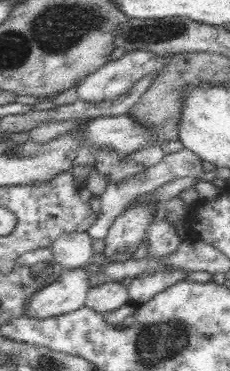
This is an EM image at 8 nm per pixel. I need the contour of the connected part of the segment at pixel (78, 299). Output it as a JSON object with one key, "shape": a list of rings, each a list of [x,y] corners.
{"shape":[[[87,265],[63,268],[51,284],[30,295],[24,314],[31,318],[49,318],[85,306],[88,287],[91,286]]]}

